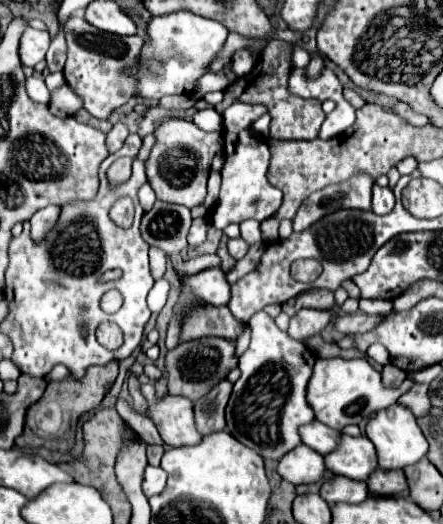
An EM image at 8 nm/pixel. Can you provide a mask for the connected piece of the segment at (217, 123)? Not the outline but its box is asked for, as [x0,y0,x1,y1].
[193,108,221,132]

